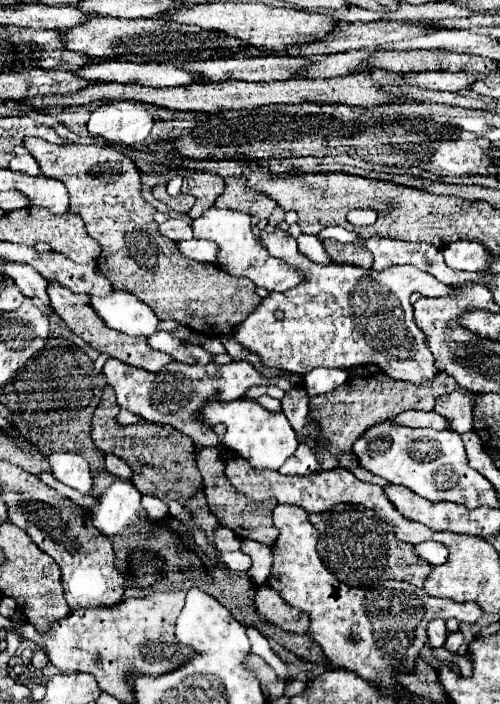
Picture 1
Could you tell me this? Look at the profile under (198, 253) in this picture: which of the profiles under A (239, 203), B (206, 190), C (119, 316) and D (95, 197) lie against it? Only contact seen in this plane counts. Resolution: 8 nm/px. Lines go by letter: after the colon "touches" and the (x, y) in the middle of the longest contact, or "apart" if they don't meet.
A: apart
B: apart
C: apart
D: touches (191, 258)

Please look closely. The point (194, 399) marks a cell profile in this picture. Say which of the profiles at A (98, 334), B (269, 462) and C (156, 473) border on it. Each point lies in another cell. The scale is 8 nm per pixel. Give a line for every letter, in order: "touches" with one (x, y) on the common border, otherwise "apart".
A: touches (135, 366)
B: touches (218, 400)
C: touches (174, 428)

